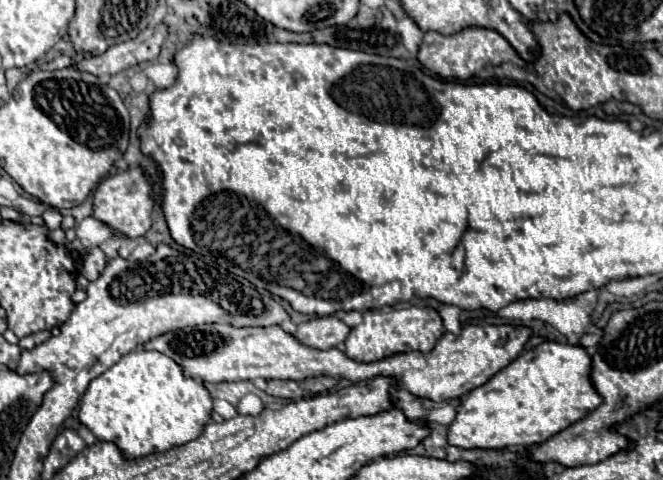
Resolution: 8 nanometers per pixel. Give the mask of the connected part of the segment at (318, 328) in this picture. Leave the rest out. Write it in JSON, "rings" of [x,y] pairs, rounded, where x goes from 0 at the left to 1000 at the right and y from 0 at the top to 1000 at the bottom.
{"rings":[[[489,658],[489,663],[474,663],[449,679],[443,700],[471,725],[501,725],[507,717],[516,717],[525,700],[528,683],[507,658]]]}

